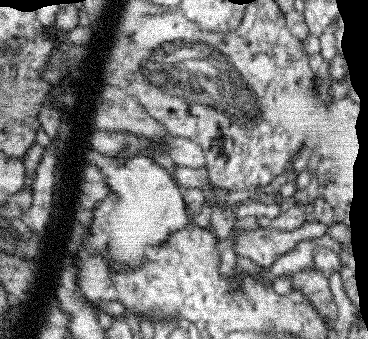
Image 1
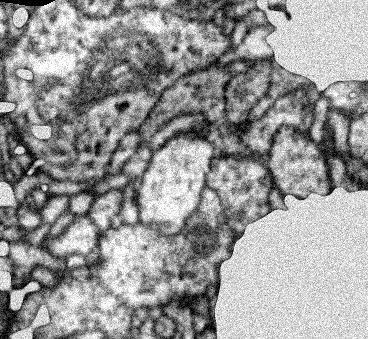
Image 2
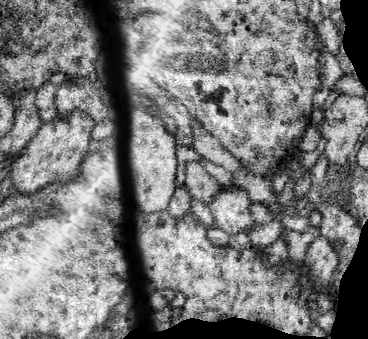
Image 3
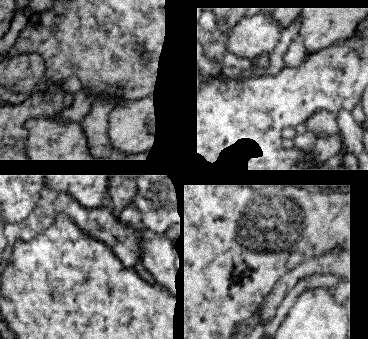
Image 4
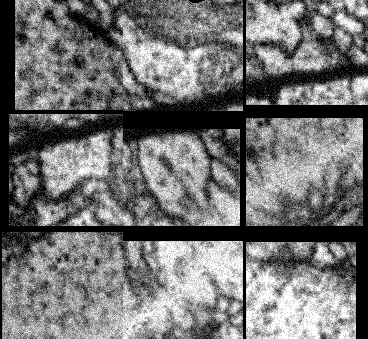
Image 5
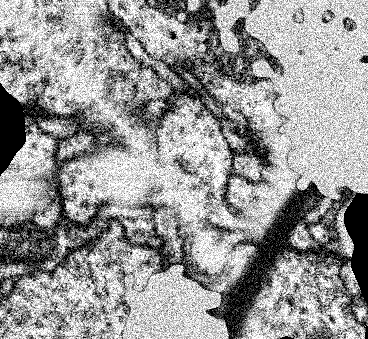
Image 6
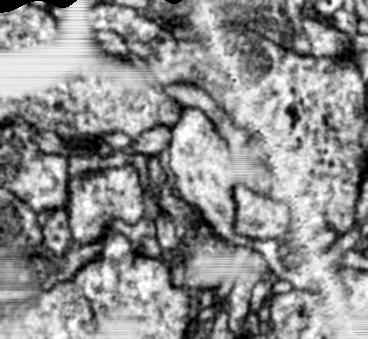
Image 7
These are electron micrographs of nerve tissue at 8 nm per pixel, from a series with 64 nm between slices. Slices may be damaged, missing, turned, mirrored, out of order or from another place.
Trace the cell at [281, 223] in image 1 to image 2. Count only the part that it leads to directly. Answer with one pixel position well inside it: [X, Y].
[28, 218]

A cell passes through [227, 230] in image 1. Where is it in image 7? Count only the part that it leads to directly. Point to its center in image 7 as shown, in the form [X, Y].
[258, 179]

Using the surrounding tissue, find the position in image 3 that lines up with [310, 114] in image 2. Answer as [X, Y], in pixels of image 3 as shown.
[53, 96]

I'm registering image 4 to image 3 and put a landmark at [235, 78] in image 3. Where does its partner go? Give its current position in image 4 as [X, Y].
[222, 259]

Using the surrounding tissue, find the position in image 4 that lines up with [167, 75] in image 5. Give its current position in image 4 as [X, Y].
[336, 224]

